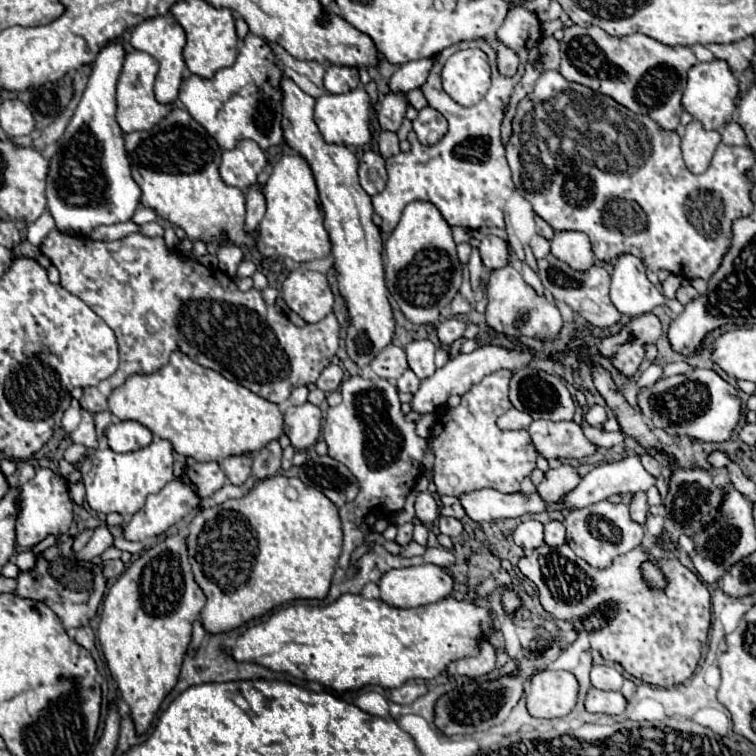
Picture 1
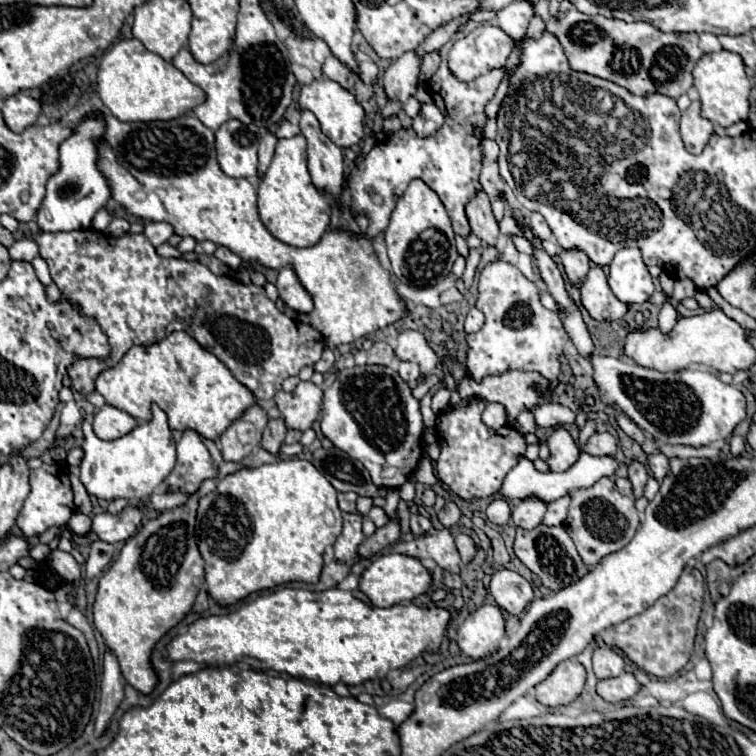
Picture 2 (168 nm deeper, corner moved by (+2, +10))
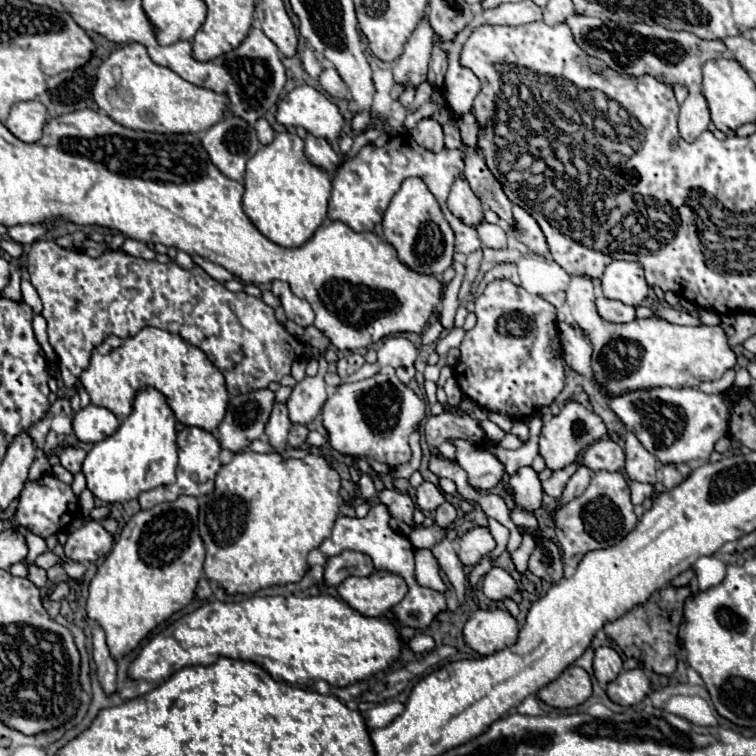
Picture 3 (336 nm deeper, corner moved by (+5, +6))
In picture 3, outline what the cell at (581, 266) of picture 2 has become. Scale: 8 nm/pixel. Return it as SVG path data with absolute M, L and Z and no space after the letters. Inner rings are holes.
M570 276L566 288L566 304L592 342L592 366L598 384L610 394L622 394L636 388L656 386L696 386L706 380L718 380L728 368L736 368L736 352L728 344L728 336L722 324L716 326L674 326L658 316L648 320L632 320L628 324L604 322L594 304L594 286L588 276Z

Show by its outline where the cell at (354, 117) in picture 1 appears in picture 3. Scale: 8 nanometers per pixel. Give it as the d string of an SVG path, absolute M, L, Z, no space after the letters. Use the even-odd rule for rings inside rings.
M312 86L294 88L278 106L276 120L284 126L302 126L314 136L338 140L344 136L344 116L338 106Z

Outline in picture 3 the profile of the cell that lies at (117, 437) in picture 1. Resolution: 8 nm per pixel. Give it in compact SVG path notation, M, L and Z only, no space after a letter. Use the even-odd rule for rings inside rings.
M94 404L82 408L74 416L74 432L78 440L90 444L104 440L104 436L112 436L112 432L116 432L116 424L120 424L120 420L108 408Z

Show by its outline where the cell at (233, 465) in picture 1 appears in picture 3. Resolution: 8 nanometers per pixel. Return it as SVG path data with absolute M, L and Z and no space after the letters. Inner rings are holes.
M264 388L240 396L232 396L228 412L216 430L220 446L230 452L242 452L250 446L250 440L258 440L264 434L264 424L274 406L274 392Z

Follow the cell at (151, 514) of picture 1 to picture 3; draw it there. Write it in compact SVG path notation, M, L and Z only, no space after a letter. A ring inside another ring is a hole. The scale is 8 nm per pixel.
M88 520L82 528L70 532L64 552L76 562L98 560L112 550L112 540L114 536L98 520Z

